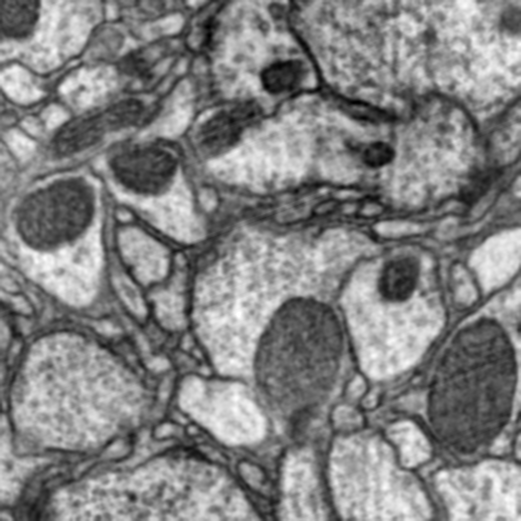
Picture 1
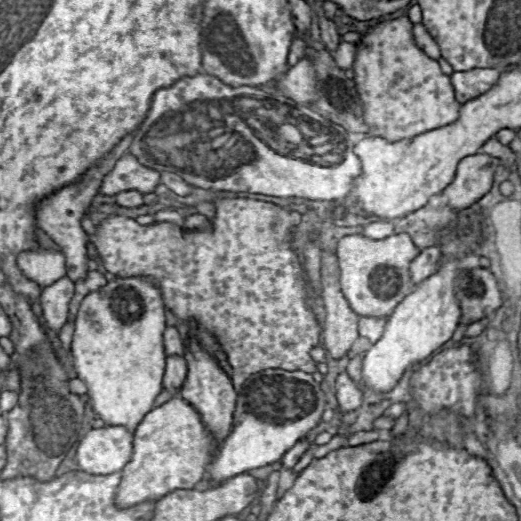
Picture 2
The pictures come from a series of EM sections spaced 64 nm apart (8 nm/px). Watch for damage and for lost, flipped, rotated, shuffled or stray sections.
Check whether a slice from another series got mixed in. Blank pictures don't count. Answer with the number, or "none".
none

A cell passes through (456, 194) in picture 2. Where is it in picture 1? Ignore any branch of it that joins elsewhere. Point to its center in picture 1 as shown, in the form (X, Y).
(15, 141)

